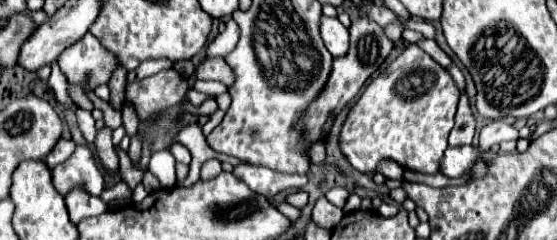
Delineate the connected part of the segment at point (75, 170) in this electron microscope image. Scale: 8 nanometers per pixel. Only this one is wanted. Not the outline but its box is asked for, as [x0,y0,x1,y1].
[53,146,105,196]

